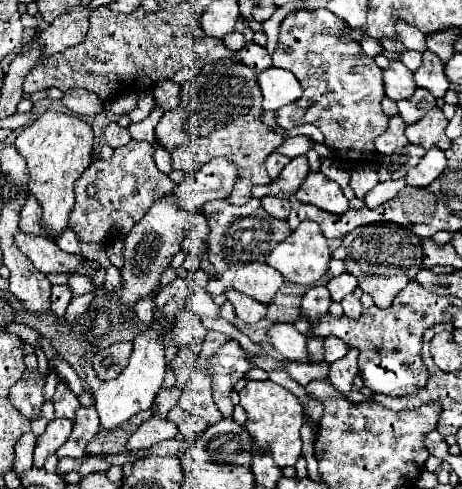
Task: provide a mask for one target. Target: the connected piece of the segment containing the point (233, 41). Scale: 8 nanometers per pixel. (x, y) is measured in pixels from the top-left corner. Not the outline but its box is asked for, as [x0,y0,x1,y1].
[222,33,245,52]

